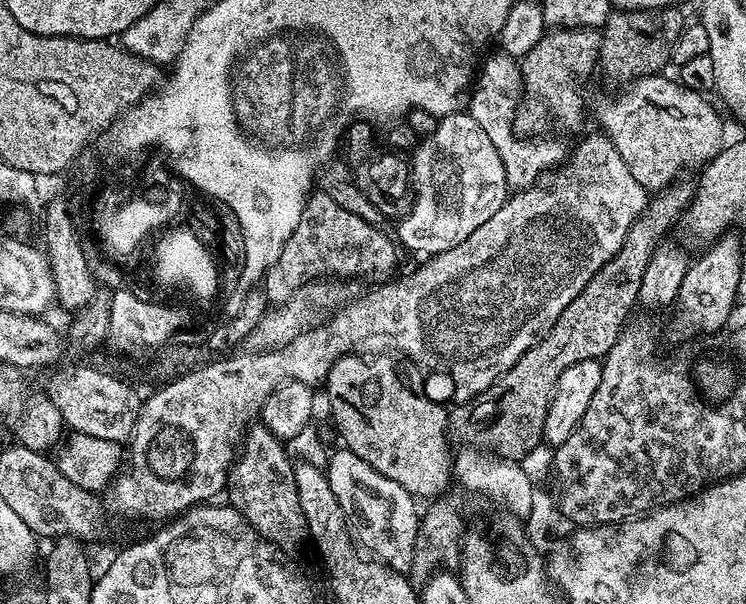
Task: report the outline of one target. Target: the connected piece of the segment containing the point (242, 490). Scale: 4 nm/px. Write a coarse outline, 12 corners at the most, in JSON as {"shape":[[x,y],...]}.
{"shape":[[263,423],[226,472],[231,507],[277,549],[309,539],[285,445]]}

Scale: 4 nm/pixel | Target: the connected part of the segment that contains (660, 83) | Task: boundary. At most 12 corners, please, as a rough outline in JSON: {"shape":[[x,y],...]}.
{"shape":[[654,73],[600,99],[601,131],[658,193],[726,146],[703,92]]}

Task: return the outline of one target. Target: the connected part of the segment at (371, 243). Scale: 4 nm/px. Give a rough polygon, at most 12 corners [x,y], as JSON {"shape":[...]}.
{"shape":[[309,195],[262,277],[269,305],[328,278],[382,275],[380,230]]}

